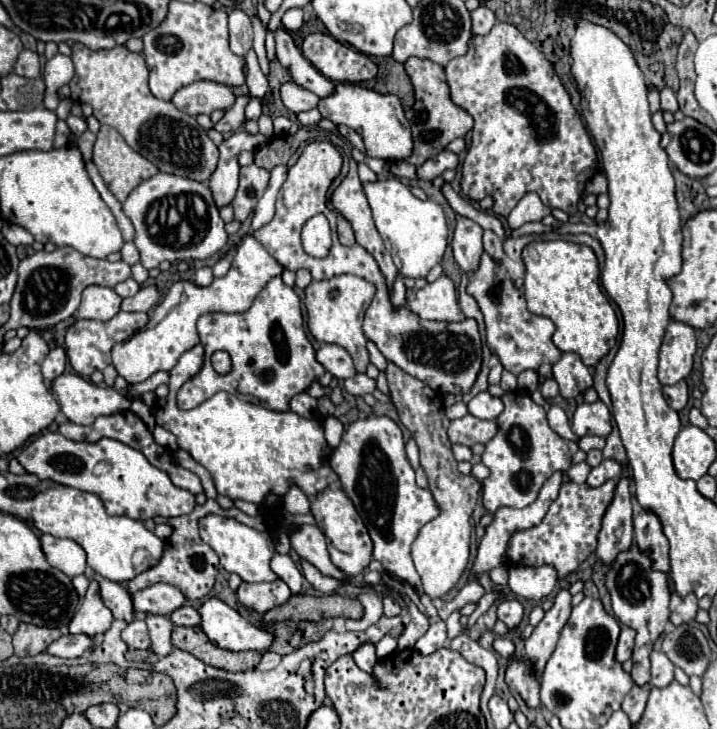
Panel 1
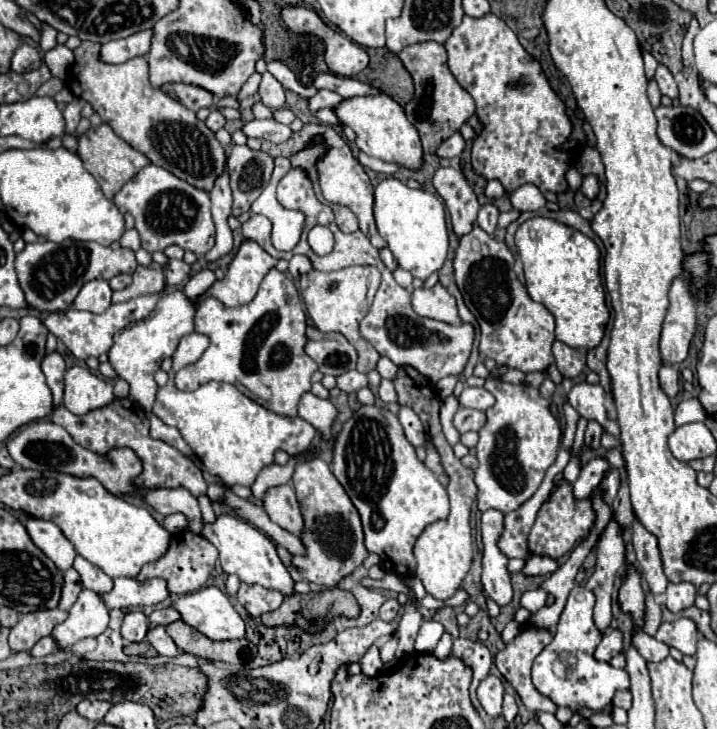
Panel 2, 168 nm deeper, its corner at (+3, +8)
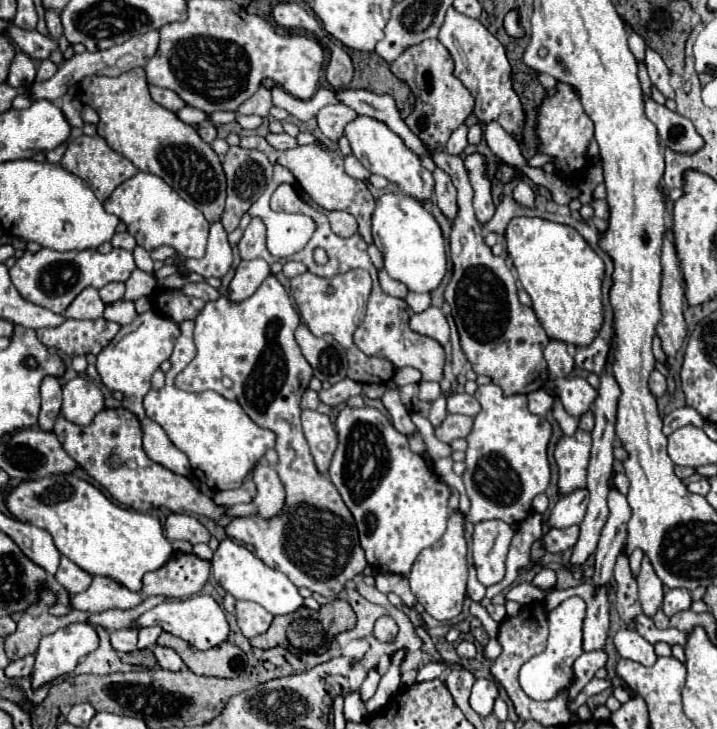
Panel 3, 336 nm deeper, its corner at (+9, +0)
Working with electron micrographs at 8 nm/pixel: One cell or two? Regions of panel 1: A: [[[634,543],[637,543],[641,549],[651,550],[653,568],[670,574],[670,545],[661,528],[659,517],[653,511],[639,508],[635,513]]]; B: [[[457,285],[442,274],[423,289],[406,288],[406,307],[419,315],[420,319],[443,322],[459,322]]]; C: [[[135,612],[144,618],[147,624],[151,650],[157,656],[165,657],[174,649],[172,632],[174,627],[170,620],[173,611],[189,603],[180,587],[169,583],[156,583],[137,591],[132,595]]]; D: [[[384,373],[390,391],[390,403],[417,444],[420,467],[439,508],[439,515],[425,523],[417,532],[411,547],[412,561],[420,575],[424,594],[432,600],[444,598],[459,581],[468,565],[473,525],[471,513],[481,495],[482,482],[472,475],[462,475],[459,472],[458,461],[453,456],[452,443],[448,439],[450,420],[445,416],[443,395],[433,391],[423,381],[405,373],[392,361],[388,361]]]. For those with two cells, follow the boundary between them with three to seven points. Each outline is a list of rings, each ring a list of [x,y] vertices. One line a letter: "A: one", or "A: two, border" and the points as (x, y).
A: one
B: one
C: two, border (141, 615), (152, 613), (169, 616)
D: one

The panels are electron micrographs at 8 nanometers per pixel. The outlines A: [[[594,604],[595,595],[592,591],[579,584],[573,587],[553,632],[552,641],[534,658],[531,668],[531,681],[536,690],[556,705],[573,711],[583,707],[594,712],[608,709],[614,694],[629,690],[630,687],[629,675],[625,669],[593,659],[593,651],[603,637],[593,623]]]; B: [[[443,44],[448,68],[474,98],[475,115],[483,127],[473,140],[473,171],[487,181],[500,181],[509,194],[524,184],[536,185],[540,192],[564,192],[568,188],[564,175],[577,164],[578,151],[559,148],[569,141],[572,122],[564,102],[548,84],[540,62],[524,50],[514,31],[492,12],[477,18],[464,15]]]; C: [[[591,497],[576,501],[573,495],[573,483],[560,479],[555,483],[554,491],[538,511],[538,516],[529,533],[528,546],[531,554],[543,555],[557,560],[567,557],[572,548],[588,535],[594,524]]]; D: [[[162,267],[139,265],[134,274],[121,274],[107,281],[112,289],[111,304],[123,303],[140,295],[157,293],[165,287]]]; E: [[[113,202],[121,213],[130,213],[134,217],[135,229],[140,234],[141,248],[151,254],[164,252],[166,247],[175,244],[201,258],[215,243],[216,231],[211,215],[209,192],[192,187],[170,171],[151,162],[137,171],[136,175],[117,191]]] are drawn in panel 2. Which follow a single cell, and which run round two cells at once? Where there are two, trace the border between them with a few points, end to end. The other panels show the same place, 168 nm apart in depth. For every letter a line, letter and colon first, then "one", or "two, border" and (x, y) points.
A: one
B: one
C: one
D: two, border (133, 274), (128, 286), (113, 292)
E: one

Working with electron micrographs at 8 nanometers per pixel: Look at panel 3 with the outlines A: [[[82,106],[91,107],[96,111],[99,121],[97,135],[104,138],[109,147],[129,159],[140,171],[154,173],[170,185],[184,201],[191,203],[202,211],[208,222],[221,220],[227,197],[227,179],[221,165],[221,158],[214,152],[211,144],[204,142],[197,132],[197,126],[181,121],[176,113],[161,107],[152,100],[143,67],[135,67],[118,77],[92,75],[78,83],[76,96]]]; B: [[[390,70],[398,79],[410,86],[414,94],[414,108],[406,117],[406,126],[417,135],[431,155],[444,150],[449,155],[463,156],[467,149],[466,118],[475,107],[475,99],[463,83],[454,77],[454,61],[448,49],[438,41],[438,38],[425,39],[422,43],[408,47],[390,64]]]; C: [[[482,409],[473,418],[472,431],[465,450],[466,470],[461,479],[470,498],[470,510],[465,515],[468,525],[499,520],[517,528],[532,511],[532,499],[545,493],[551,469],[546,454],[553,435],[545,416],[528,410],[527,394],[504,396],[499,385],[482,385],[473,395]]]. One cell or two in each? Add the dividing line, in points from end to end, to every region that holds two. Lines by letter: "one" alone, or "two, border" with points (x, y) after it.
A: one
B: two, border (463, 124), (447, 138), (443, 149)
C: one

